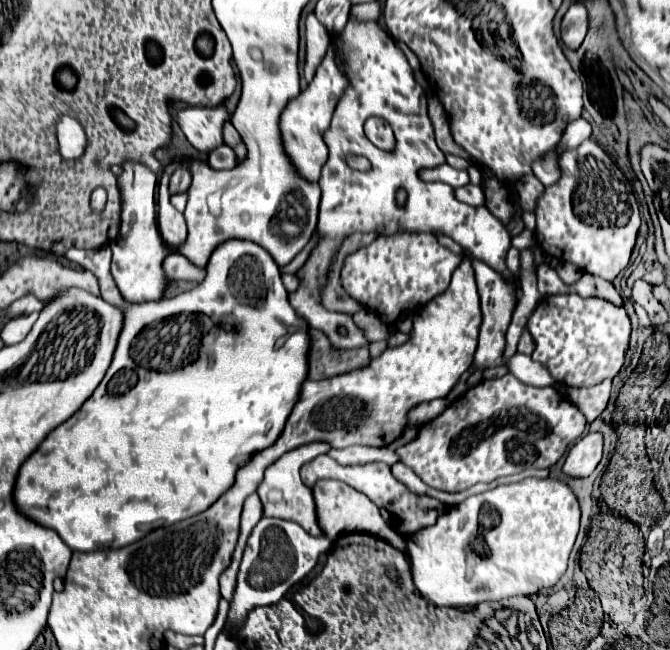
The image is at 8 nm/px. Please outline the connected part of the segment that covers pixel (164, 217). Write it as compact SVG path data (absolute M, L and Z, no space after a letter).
M170 163L166 166L159 185L159 198L157 202L157 225L162 238L170 246L180 246L186 242L188 230L186 230L186 220L184 214L174 210L170 206L170 193L168 184L171 173L176 169Z

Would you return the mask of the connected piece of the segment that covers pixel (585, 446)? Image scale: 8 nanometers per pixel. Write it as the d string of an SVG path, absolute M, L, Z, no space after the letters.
M586 434L582 440L578 440L562 466L562 472L572 478L586 478L594 472L602 458L602 434Z

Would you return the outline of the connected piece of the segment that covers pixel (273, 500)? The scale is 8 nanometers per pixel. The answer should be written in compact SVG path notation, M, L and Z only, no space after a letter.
M310 442L304 446L298 446L290 452L286 452L280 460L276 460L272 466L268 466L264 482L260 482L258 486L258 494L264 502L264 510L266 516L274 516L274 518L288 518L292 522L300 522L300 526L304 526L304 530L308 530L312 536L324 536L322 528L318 524L318 514L316 514L316 504L314 504L314 494L312 488L308 488L302 480L298 470L312 458L316 458L320 452L328 452L332 446L328 442Z

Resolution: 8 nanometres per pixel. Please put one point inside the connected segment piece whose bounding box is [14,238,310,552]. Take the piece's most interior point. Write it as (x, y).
(132, 459)

